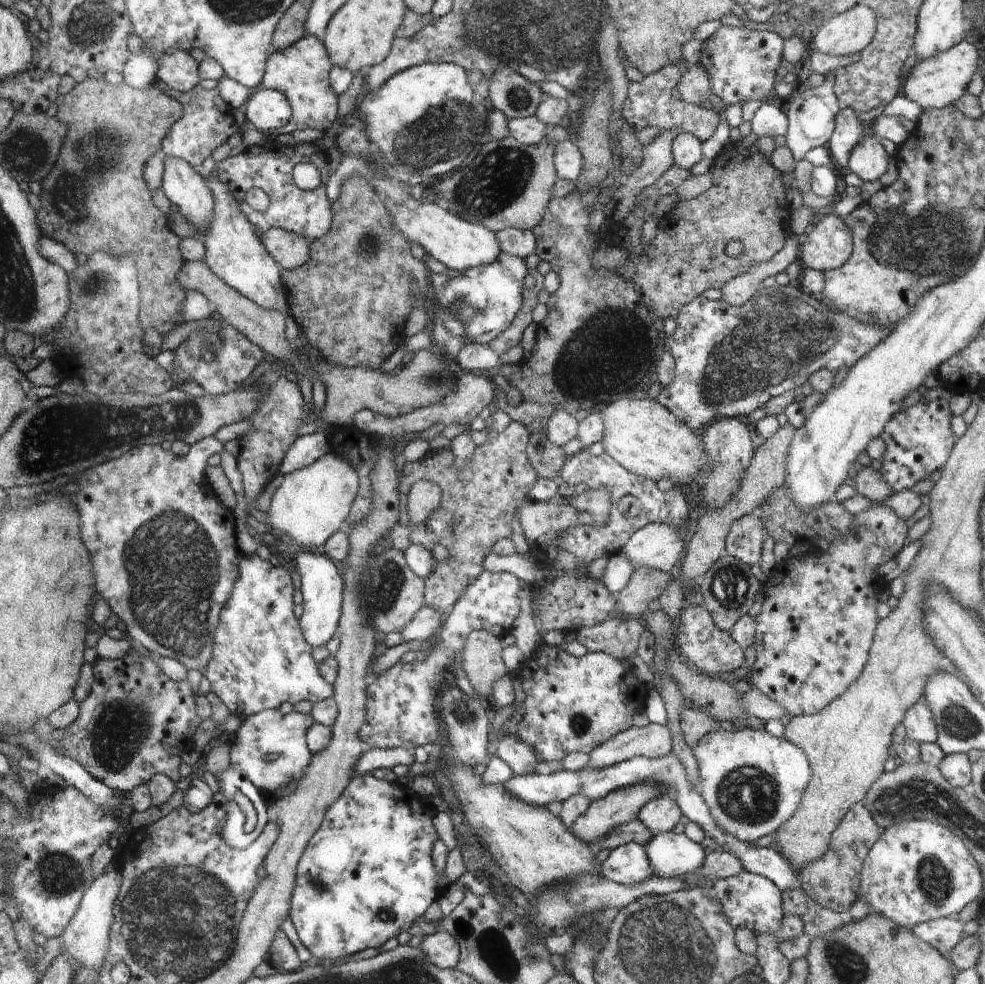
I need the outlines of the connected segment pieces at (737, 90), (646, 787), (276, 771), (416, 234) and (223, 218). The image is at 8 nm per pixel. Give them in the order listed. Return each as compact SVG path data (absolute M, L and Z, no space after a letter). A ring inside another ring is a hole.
M745 25L718 28L703 42L698 62L710 77L712 93L720 96L728 106L751 100L766 102L768 94L775 88L778 58L783 52L782 39L772 31L750 30Z
M644 782L609 791L605 797L590 801L584 814L576 818L574 824L572 824L568 830L594 849L597 840L601 839L604 835L610 834L619 824L638 819L638 813L641 808L648 803L649 800L656 798L658 795L659 789L657 786Z
M266 709L242 720L240 728L235 730L230 768L237 770L264 795L267 808L284 797L277 794L277 791L286 789L308 768L313 752L308 748L306 737L313 723L311 713L292 711L282 714L279 709Z
M412 196L406 197L402 204L390 207L390 216L406 240L424 248L426 253L441 261L448 269L466 271L478 265L492 263L501 254L495 233L483 225L471 223L448 212L438 206L432 198L416 200Z
M214 172L206 179L212 189L216 206L213 219L208 223L202 241L205 246L205 263L217 273L230 288L241 292L246 298L253 300L262 308L284 311L288 313L284 304L284 294L277 289L280 282L280 268L270 252L259 239L258 232L247 216L240 210L235 196L227 189L228 185L220 182Z

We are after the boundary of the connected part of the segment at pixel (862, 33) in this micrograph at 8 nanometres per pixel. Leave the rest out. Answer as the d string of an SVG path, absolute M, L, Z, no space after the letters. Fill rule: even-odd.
M858 4L849 11L828 19L818 29L813 29L811 45L813 50L827 55L850 56L851 54L862 52L873 42L877 30L876 13L865 4Z

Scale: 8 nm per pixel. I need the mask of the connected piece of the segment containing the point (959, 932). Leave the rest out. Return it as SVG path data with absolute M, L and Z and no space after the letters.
M942 917L920 923L917 927L910 928L910 930L917 937L938 948L939 951L946 951L948 954L964 938L964 927L965 924L955 918Z

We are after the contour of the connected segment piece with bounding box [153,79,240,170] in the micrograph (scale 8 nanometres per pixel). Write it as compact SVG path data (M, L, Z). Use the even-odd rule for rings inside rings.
M158 79L154 80L153 84L180 102L184 110L181 118L173 124L162 141L160 151L164 154L188 161L196 170L199 170L202 162L240 129L234 119L234 108L220 96L217 87L204 89L201 85L197 85L189 91L178 92Z

